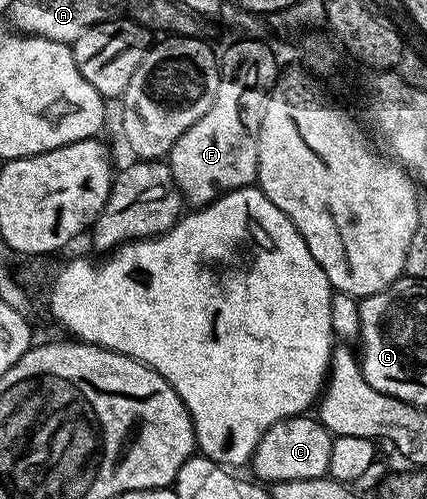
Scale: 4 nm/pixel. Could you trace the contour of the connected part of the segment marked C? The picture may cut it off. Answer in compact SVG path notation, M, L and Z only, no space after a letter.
M299 415L277 421L260 439L252 458L253 476L262 483L288 479L316 479L330 472L328 459L332 456L334 437L318 422L317 416Z

